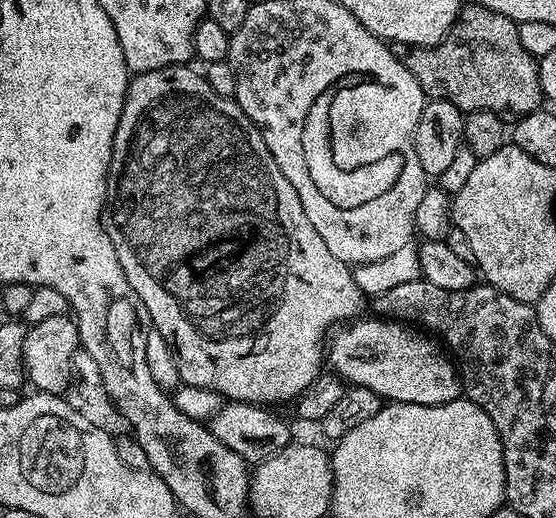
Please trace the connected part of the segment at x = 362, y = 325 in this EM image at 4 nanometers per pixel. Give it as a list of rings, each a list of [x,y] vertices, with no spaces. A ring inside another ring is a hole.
[[[356,318],[340,326],[330,336],[325,347],[325,359],[330,370],[344,384],[373,389],[373,393],[390,402],[427,407],[447,404],[462,396],[462,380],[458,368],[453,367],[454,362],[445,357],[430,336],[396,320],[363,318]]]

